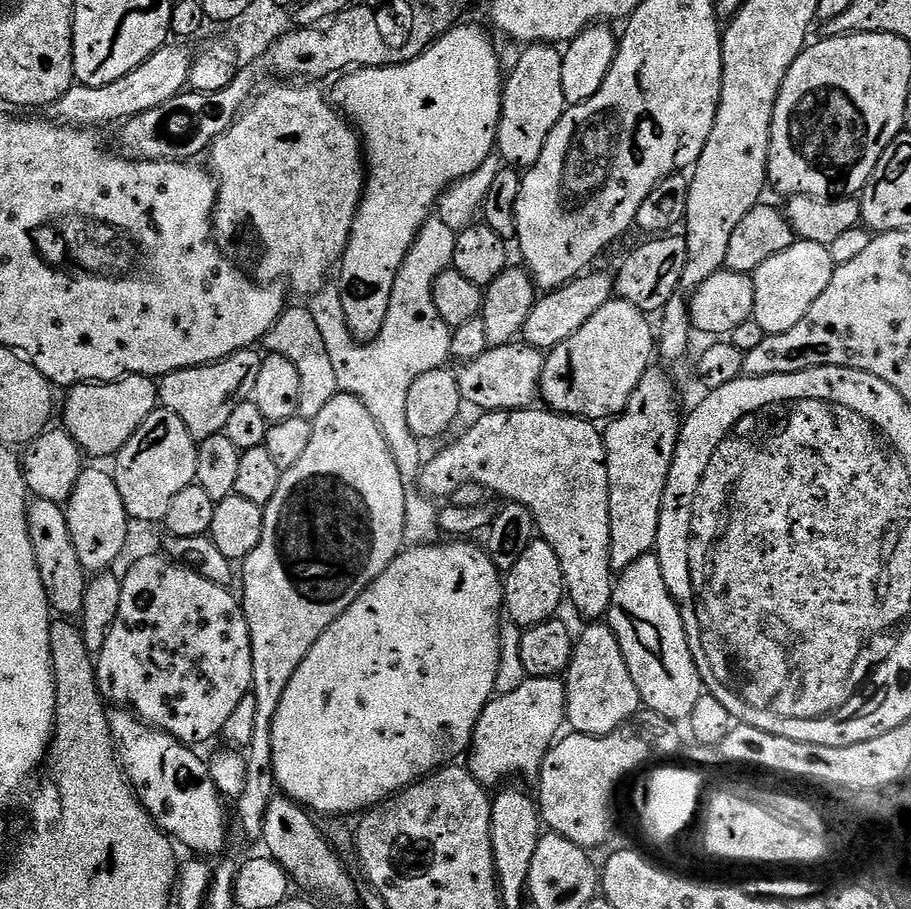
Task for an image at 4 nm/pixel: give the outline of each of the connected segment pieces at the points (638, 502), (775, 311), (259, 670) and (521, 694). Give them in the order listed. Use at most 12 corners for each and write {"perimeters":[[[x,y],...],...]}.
{"perimeters":[[[648,369],[602,432],[612,571],[655,549],[680,437]],[[797,239],[751,273],[752,319],[786,334],[830,286],[829,245]],[[338,394],[242,561],[258,710],[241,830],[310,646],[405,547],[406,490]],[[526,678],[489,700],[468,771],[489,790],[539,777],[566,684]]]}

